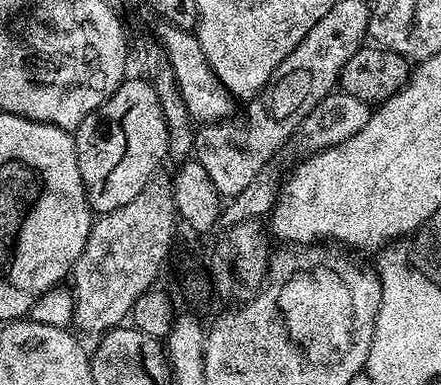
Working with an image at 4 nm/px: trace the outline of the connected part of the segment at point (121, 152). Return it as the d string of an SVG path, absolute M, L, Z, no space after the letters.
M127 78L106 98L104 105L100 105L92 113L88 113L84 121L80 121L78 130L73 132L74 144L81 177L86 185L86 199L95 212L105 213L116 210L140 193L140 189L144 188L154 173L163 166L162 158L164 160L167 158L170 149L168 133L160 97L149 78Z

